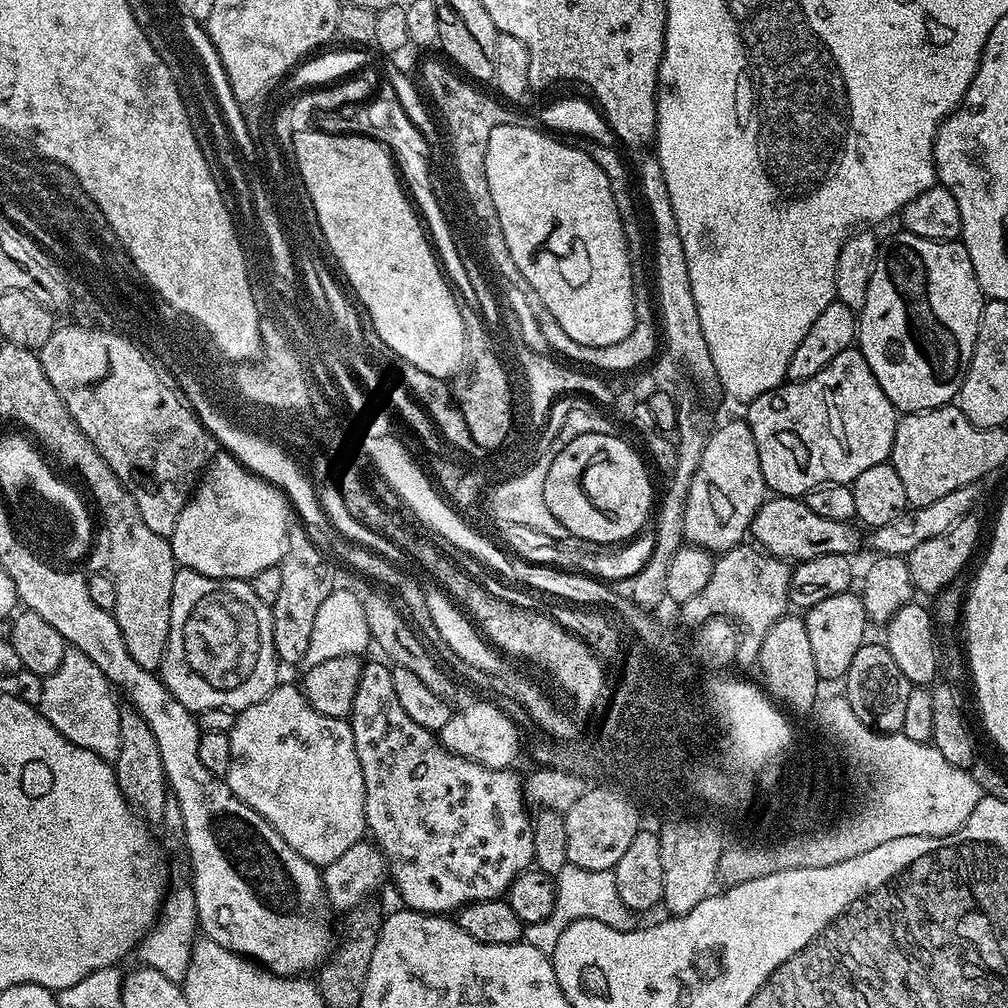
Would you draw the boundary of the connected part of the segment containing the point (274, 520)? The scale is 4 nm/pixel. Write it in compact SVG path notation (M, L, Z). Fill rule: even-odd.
M223 450L217 453L217 456L215 453L209 459L182 514L178 514L178 526L174 526L174 534L170 537L172 553L180 568L189 568L198 574L219 580L251 581L254 574L277 567L286 554L290 523L289 502L280 489L254 475L230 453Z

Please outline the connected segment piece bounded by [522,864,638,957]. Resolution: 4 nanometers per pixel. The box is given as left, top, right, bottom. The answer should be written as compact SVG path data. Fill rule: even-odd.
M573 864L562 866L562 870L554 877L556 904L552 907L552 916L542 922L524 925L523 943L534 946L534 950L542 950L542 954L551 957L560 929L573 920L597 920L606 922L606 926L614 926L614 930L630 931L637 927L638 916L622 902L618 894L615 871L582 870Z

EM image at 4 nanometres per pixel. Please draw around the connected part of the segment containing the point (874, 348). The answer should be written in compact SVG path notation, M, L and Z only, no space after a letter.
M897 230L885 244L883 241L879 245L866 302L858 310L858 347L897 413L941 408L959 397L974 354L985 303L986 297L974 274L974 262L970 262L970 254L960 240L918 238L918 234Z

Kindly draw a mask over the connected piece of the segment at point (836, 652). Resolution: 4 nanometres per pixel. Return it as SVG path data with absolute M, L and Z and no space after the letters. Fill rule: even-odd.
M855 591L834 594L834 598L825 598L818 606L807 609L802 619L806 626L806 634L810 637L810 647L814 654L814 666L818 666L821 681L843 681L850 670L850 662L854 662L854 654L866 643L864 631L870 628L870 621L864 603Z

